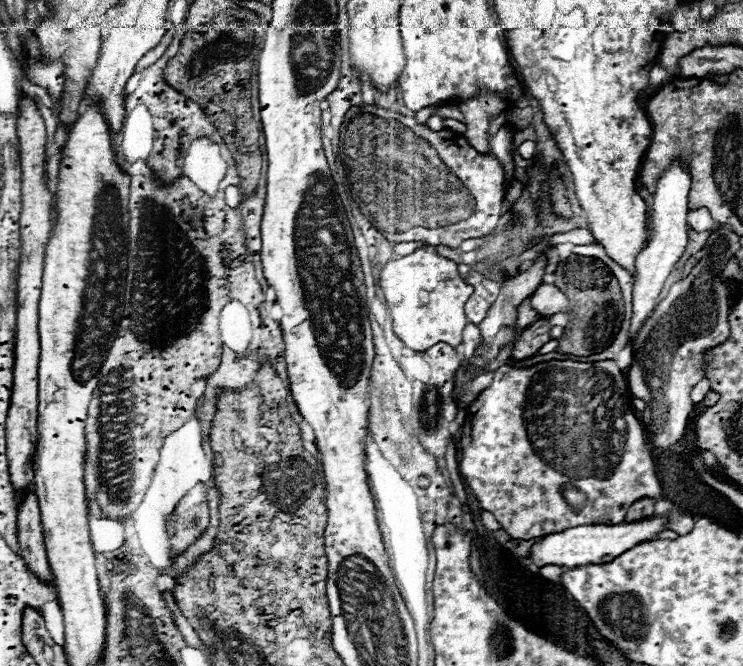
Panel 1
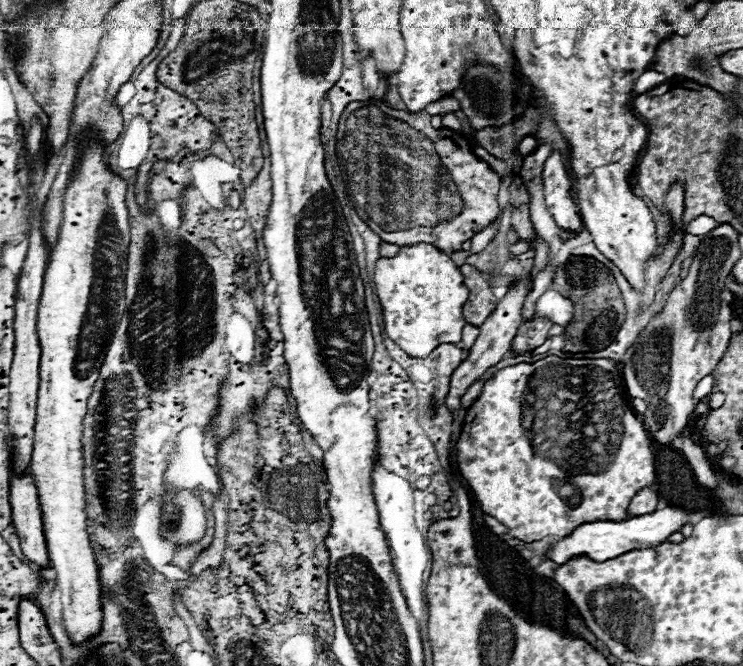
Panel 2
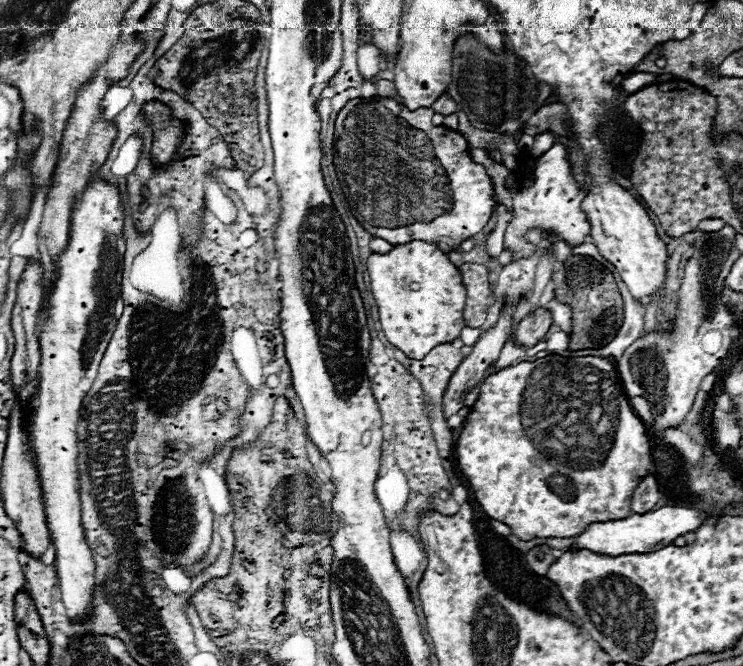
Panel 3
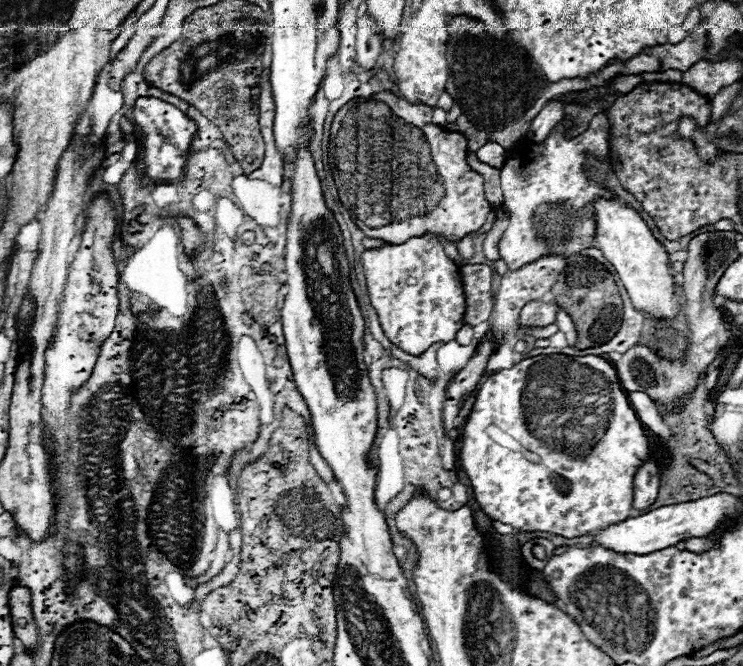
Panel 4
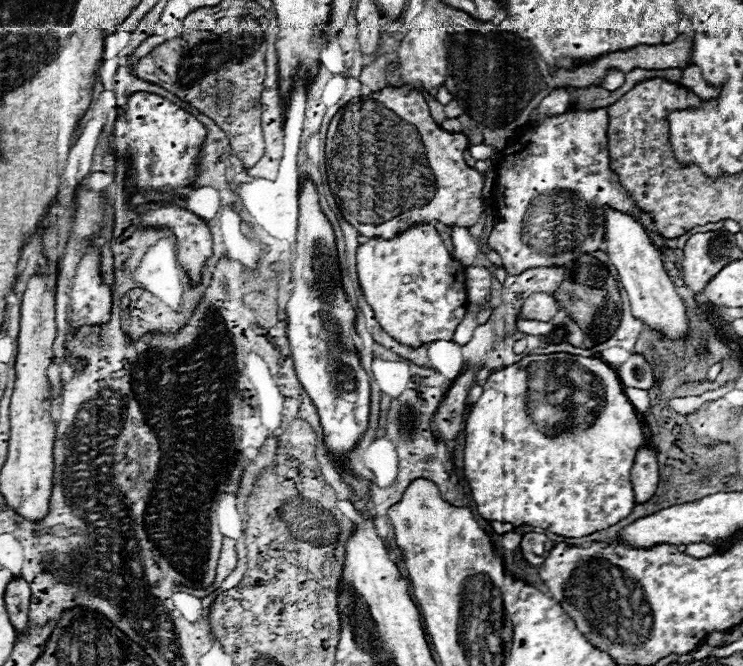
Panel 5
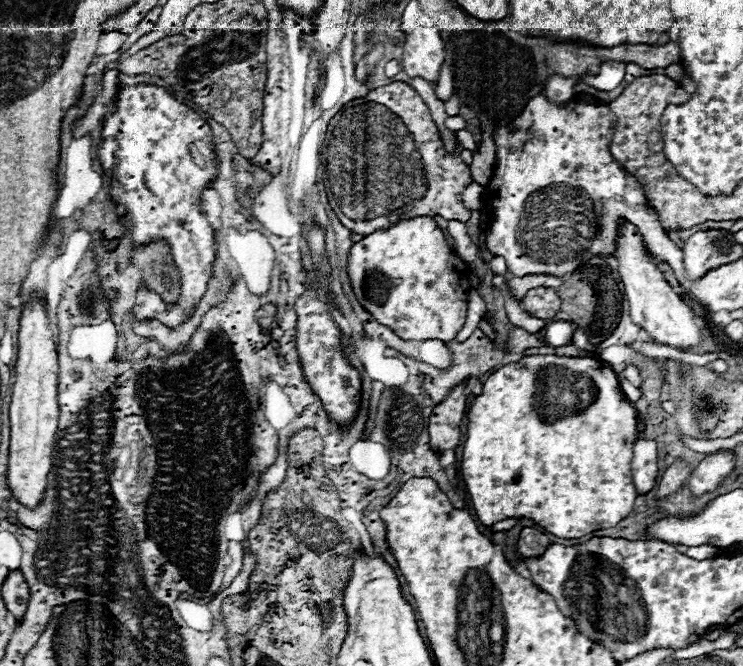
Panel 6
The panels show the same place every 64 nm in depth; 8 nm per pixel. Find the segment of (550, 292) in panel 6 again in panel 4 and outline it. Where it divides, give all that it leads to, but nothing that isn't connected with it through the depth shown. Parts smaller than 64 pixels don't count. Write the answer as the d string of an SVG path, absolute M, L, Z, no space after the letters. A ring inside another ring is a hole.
M530 300L520 314L518 324L520 326L548 326L556 320L558 306L550 302L540 302L540 300Z

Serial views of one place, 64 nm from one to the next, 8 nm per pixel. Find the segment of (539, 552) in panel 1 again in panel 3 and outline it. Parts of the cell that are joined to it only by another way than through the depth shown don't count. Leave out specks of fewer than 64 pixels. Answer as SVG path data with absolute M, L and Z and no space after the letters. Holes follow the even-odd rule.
M662 506L658 510L650 510L646 514L634 514L624 520L592 524L586 532L578 534L576 548L588 548L592 552L602 552L602 554L610 554L610 556L634 554L634 552L638 552L638 554L656 552L656 550L672 544L678 536L684 536L688 532L696 532L708 518L712 518L712 514L702 518L700 510L696 510L696 508Z

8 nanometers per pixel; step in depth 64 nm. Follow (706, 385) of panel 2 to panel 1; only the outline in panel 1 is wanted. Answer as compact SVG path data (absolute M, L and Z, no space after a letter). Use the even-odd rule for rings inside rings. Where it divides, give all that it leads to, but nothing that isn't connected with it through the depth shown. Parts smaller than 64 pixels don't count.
M703 378L698 384L696 384L691 392L691 399L694 403L702 401L710 391L710 382L708 379Z

